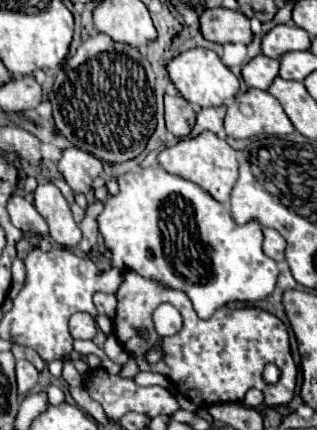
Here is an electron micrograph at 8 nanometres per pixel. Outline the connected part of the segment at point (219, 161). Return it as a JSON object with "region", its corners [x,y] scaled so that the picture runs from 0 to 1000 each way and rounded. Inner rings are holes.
{"region":[[[637,307],[618,321],[580,321],[555,340],[517,344],[498,358],[498,372],[524,400],[574,409],[625,428],[644,447],[656,447],[694,474],[719,474],[726,447],[751,419],[751,372],[744,372],[744,349],[713,326],[694,326],[669,307]]]}

